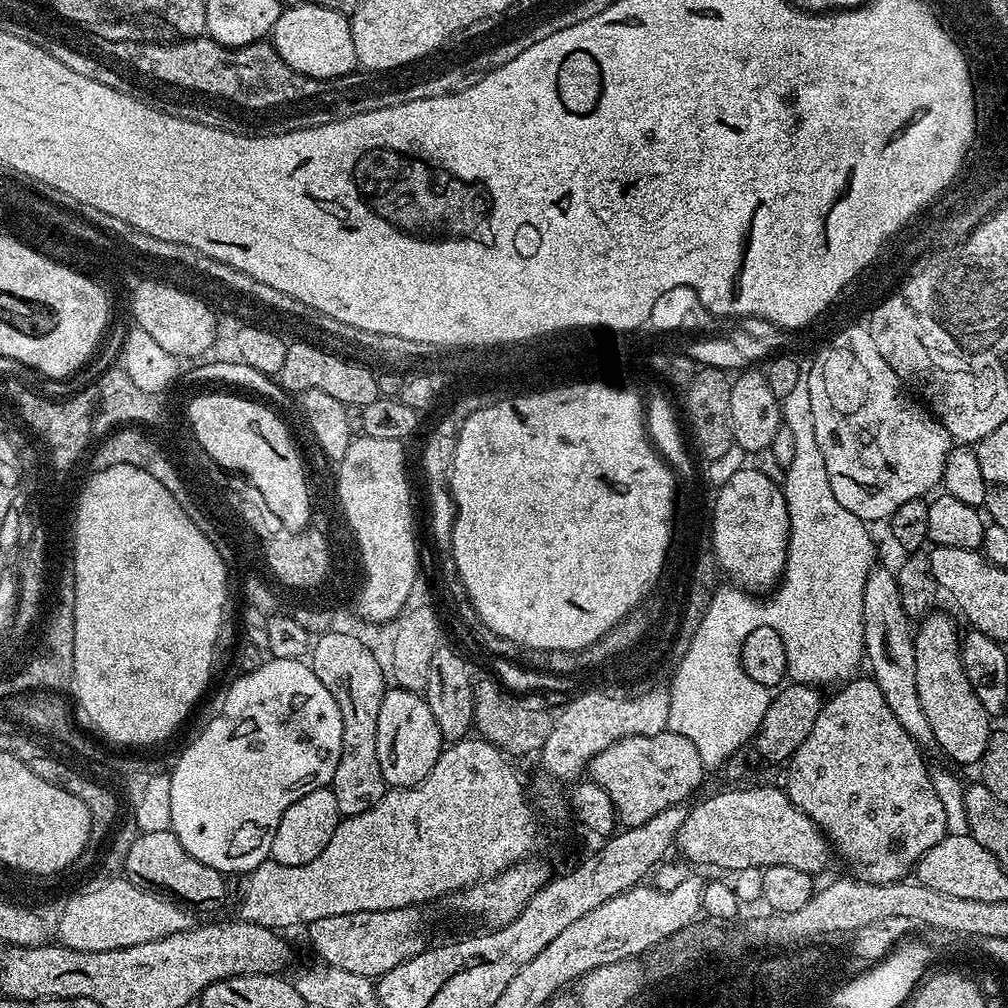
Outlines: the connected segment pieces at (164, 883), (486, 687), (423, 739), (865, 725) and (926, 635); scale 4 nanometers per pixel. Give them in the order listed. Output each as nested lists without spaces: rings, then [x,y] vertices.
[[[170,830],[164,833],[140,832],[134,846],[130,846],[124,866],[135,883],[157,894],[167,894],[188,906],[216,904],[228,896],[225,873],[206,866],[206,862],[198,862],[198,858],[191,856]]]
[[[495,678],[477,679],[472,689],[474,700],[474,728],[483,739],[489,740],[495,748],[509,757],[528,756],[539,753],[544,747],[546,738],[550,738],[550,730],[554,719],[553,709],[549,701],[539,694],[517,694],[508,691]]]
[[[389,687],[382,698],[382,710],[378,710],[378,766],[388,788],[409,788],[438,762],[442,751],[442,739],[430,707],[419,692],[405,688]]]
[[[871,678],[859,679],[847,681],[825,699],[814,721],[814,730],[810,730],[806,742],[787,761],[786,791],[794,807],[810,817],[828,837],[831,847],[840,851],[841,858],[852,867],[855,879],[889,884],[905,879],[922,854],[944,839],[946,817],[941,799],[931,785],[930,768],[924,765],[925,753],[920,745],[902,730],[876,683]]]
[[[929,614],[919,621],[914,632],[914,650],[916,651],[915,677],[918,678],[918,698],[922,702],[922,711],[930,722],[930,730],[934,730],[935,747],[941,748],[956,764],[979,765],[982,754],[986,750],[988,740],[992,737],[994,725],[990,721],[990,713],[984,709],[982,702],[974,690],[970,690],[970,678],[966,678],[966,670],[960,657],[961,633],[956,633],[956,624],[948,616]]]

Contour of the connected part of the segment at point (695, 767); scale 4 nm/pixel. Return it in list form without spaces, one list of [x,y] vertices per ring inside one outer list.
[[[667,730],[653,736],[622,738],[597,754],[590,765],[591,779],[610,794],[619,823],[624,828],[642,826],[650,822],[654,814],[691,801],[697,795],[695,792],[699,790],[704,775],[706,769],[694,742]]]

